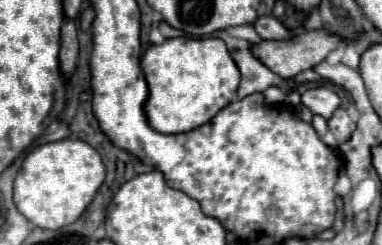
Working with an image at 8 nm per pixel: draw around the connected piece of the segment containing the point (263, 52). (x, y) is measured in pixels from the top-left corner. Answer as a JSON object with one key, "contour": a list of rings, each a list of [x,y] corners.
{"contour":[[[319,28],[297,32],[293,38],[281,42],[261,42],[253,46],[253,54],[279,76],[293,78],[295,74],[321,64],[327,54],[341,44],[343,42],[337,42],[333,34],[325,34],[325,30]]]}

